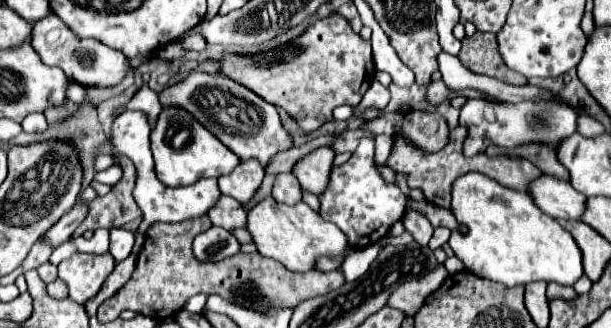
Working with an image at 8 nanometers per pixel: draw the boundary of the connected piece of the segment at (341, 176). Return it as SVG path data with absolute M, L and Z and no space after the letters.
M361 139L355 153L341 167L331 169L331 185L321 197L321 217L335 223L343 233L347 233L351 247L363 249L385 237L395 221L405 213L403 191L387 183L375 163L375 143L371 139Z

